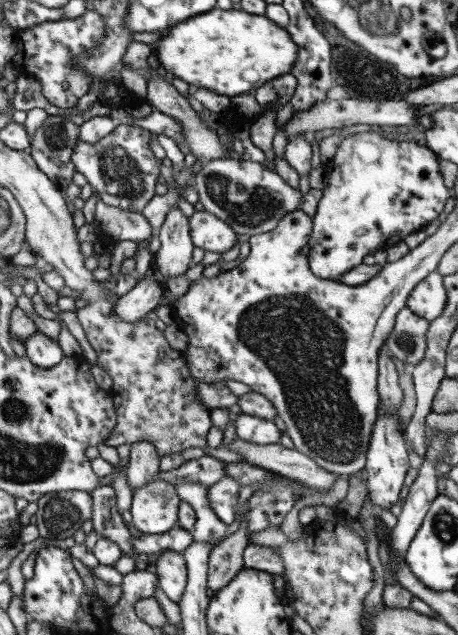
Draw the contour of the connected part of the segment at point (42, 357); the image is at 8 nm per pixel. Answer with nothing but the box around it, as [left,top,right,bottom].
[23,330,63,367]

